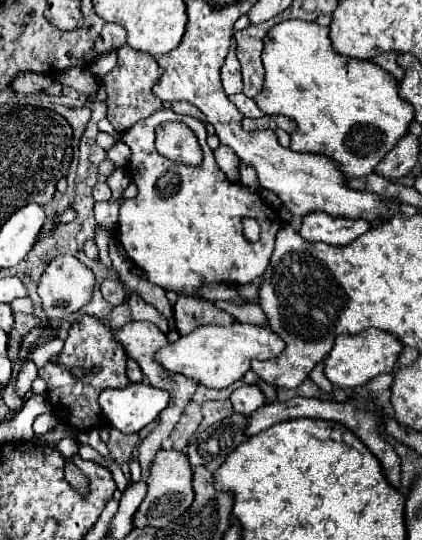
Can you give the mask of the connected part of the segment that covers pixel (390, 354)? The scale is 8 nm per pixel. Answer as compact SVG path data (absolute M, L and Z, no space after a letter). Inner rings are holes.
M366 330L358 336L338 336L334 348L324 360L324 374L334 384L334 388L358 388L368 384L382 372L390 372L396 366L402 344L396 336L380 330Z

